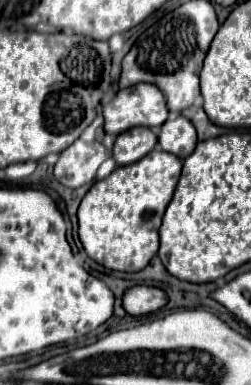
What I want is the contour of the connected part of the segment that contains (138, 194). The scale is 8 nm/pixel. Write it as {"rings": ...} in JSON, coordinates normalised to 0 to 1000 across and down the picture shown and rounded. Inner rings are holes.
{"rings":[[[602,390],[578,410],[546,416],[538,426],[474,431],[426,457],[418,468],[386,468],[363,494],[339,504],[315,535],[315,623],[347,655],[355,670],[371,670],[386,686],[410,686],[442,701],[482,706],[546,706],[570,701],[594,675],[625,660],[633,644],[633,587],[641,566],[657,556],[665,530],[681,525],[681,509],[697,499],[705,468],[721,457],[729,421],[657,390]]]}

